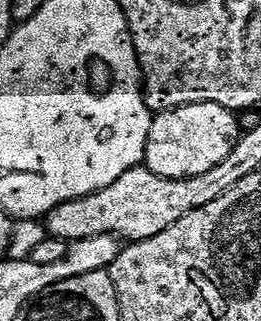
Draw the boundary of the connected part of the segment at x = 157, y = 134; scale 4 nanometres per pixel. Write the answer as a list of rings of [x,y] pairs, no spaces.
[[[187,104],[181,108],[155,113],[150,126],[150,138],[146,142],[143,167],[171,180],[189,180],[198,174],[206,174],[206,170],[214,170],[218,162],[226,162],[230,150],[234,150],[234,146],[240,141],[242,127],[236,120],[239,120],[237,113],[217,104]]]

